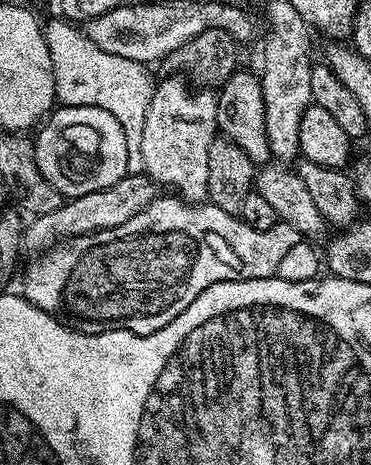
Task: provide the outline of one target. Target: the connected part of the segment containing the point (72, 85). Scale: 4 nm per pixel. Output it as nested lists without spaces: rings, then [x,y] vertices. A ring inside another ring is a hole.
[[[55,18],[43,25],[46,46],[50,50],[50,62],[54,66],[56,98],[63,107],[94,106],[114,114],[122,134],[126,136],[128,171],[132,174],[144,172],[142,162],[142,126],[146,126],[146,110],[154,91],[154,80],[148,77],[149,69],[130,58],[118,58],[109,54],[102,46],[94,46],[79,27],[63,18]]]

